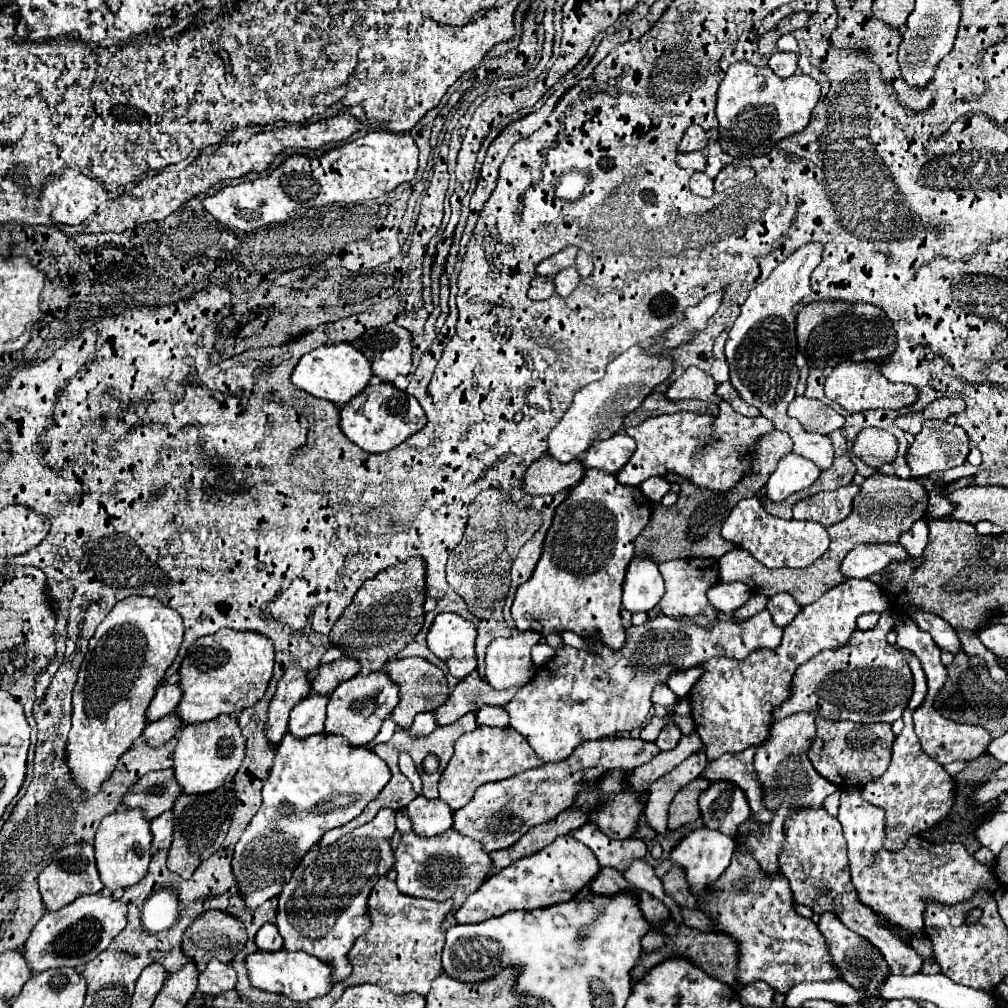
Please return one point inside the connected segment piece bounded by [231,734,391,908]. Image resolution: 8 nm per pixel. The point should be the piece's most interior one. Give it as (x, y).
(318, 783)

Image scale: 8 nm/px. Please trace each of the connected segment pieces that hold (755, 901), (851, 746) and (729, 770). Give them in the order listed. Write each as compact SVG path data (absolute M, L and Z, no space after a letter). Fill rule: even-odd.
M739 848L735 850L729 868L715 882L715 894L711 898L699 898L699 908L715 920L717 930L731 934L739 942L739 972L737 972L737 978L743 984L763 980L773 990L787 994L787 990L791 986L795 986L803 980L823 980L823 982L841 980L839 968L833 966L833 962L831 962L827 942L825 942L823 934L819 934L819 926L811 918L803 918L803 916L795 914L793 894L789 890L787 878L785 876L775 876L775 878L765 876L759 870L757 862L749 854L741 852Z
M817 718L817 736L815 742L809 748L809 758L815 766L815 770L833 782L839 788L847 788L851 784L865 786L871 780L877 780L891 762L891 744L895 740L895 734L891 730L891 724L879 722L879 724L859 724L849 720L825 720Z
M749 746L747 750L741 750L739 754L723 754L719 760L707 762L703 770L703 778L707 778L709 782L729 780L737 784L747 794L747 800L755 818L759 818L761 822L769 822L771 810L767 810L761 804L761 784L753 770L753 756L755 756L753 746Z

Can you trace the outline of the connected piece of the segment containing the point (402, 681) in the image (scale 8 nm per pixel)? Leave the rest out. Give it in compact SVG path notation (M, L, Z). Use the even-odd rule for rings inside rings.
M403 658L403 660L391 660L385 666L385 672L389 674L389 678L399 686L399 706L395 706L395 712L391 712L391 718L397 726L407 728L411 726L413 718L419 712L425 710L437 710L447 698L449 698L449 690L447 690L447 678L443 674L443 670L439 670L437 666L429 664L425 658Z

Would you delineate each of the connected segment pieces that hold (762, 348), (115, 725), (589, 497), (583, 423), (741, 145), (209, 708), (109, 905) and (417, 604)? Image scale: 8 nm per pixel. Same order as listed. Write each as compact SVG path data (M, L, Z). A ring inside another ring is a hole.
M805 244L795 250L783 264L779 264L771 276L751 290L749 298L741 306L741 314L729 332L725 344L727 364L731 372L731 384L739 396L759 408L761 416L769 418L777 430L783 430L793 440L793 452L809 458L819 470L827 470L833 462L833 444L827 436L809 434L803 426L787 416L787 404L795 398L795 386L799 382L799 368L795 364L795 314L793 306L811 292L809 276L821 262L821 244Z
M129 596L113 606L113 610L99 624L95 636L89 640L89 650L81 662L79 678L73 688L73 726L65 746L65 762L71 770L71 780L79 788L83 800L99 792L103 782L111 776L121 754L127 752L131 744L141 736L147 724L145 708L181 646L183 630L185 628L181 616L175 610L167 608L161 600Z
M587 468L583 480L575 484L561 506L555 510L555 520L547 530L543 552L539 562L533 568L531 578L517 588L511 614L515 626L519 630L535 630L539 634L573 630L575 634L591 634L599 632L601 640L611 648L619 650L625 642L625 632L621 624L621 582L625 576L625 568L633 558L635 538L645 528L651 516L651 502L643 496L643 492L635 486L623 486L617 482L615 474L605 474L601 470ZM593 520L599 524L593 526Z
M637 346L629 348L607 366L607 372L601 380L581 388L561 422L551 430L547 440L547 454L551 458L557 458L559 462L571 462L589 448L589 442L607 440L615 432L619 432L623 418L633 412L645 400L645 396L651 394L651 390L669 376L673 368L671 362L655 354L655 350L659 350L659 346L655 346L653 350L639 350Z
M749 62L733 64L717 90L719 142L723 150L735 158L763 156L785 136L801 132L811 118L811 110L819 100L819 82L799 74L779 78L769 66L759 68Z
M221 628L215 634L203 636L193 642L179 666L181 700L177 716L183 726L201 724L219 718L221 714L235 716L241 710L259 702L273 676L273 644L257 632L237 632Z
M103 892L79 896L75 902L63 906L57 912L45 912L43 918L31 930L21 952L33 974L61 966L81 968L89 960L93 960L101 950L105 950L109 942L125 928L125 924L127 906L123 906L123 902L113 900Z
M409 558L399 566L391 566L367 580L353 602L335 622L329 640L343 650L343 656L353 656L363 674L379 672L389 658L393 658L423 626L425 602L425 566L421 558Z

